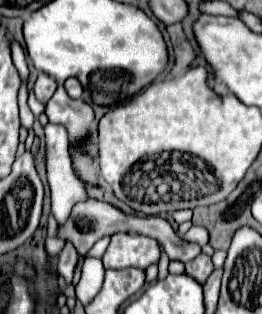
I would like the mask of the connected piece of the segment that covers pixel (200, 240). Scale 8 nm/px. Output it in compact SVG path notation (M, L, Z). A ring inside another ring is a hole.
M192 226L192 228L190 228L186 234L182 234L180 238L186 240L186 242L196 242L196 244L200 244L200 246L208 244L208 232L206 232L204 228L200 228L200 226Z

